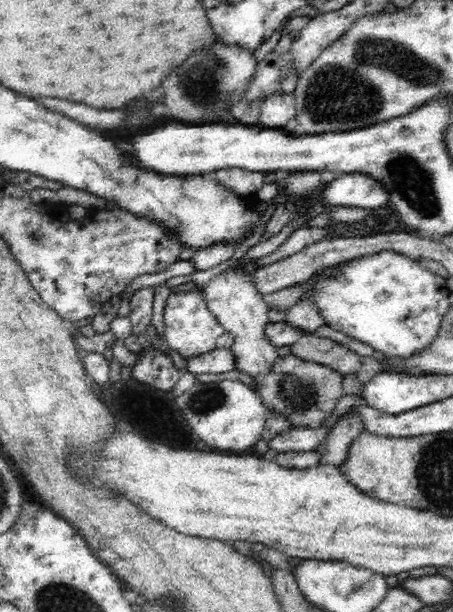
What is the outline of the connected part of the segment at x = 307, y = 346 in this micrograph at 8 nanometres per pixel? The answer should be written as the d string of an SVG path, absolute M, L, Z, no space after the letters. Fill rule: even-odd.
M303 335L295 344L292 344L290 346L290 355L296 356L296 357L298 357L299 360L302 360L304 362L317 363L317 364L320 364L322 366L328 366L329 368L336 370L336 372L339 372L342 375L347 375L350 373L362 373L362 374L364 374L364 376L373 376L376 372L393 371L393 370L382 370L385 367L385 364L382 361L378 362L378 360L375 360L372 356L371 357L359 356L358 354L355 354L354 352L351 352L350 350L344 348L344 346L341 346L340 344L334 342L334 340L331 340L330 338L319 338L318 336L313 336L313 335Z

